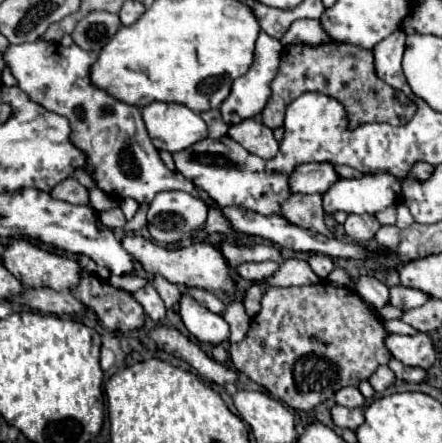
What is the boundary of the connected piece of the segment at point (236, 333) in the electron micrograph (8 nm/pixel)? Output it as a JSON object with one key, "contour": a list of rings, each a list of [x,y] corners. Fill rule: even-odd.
{"contour":[[[232,301],[232,303],[228,303],[228,307],[226,307],[226,311],[224,311],[222,315],[224,315],[224,319],[228,321],[230,331],[232,331],[232,333],[230,333],[230,343],[242,341],[244,335],[246,335],[246,331],[248,331],[248,325],[250,325],[250,317],[246,315],[242,301]]]}

